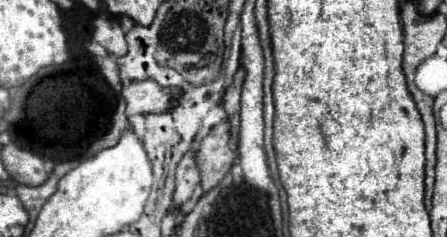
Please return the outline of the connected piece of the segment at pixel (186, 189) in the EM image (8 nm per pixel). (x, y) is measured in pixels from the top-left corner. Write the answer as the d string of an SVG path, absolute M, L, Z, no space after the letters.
M187 151L187 155L177 165L177 175L175 175L177 187L175 187L175 195L173 195L175 209L183 207L191 199L199 181L201 181L201 177L199 177L197 161L195 161L195 151Z

